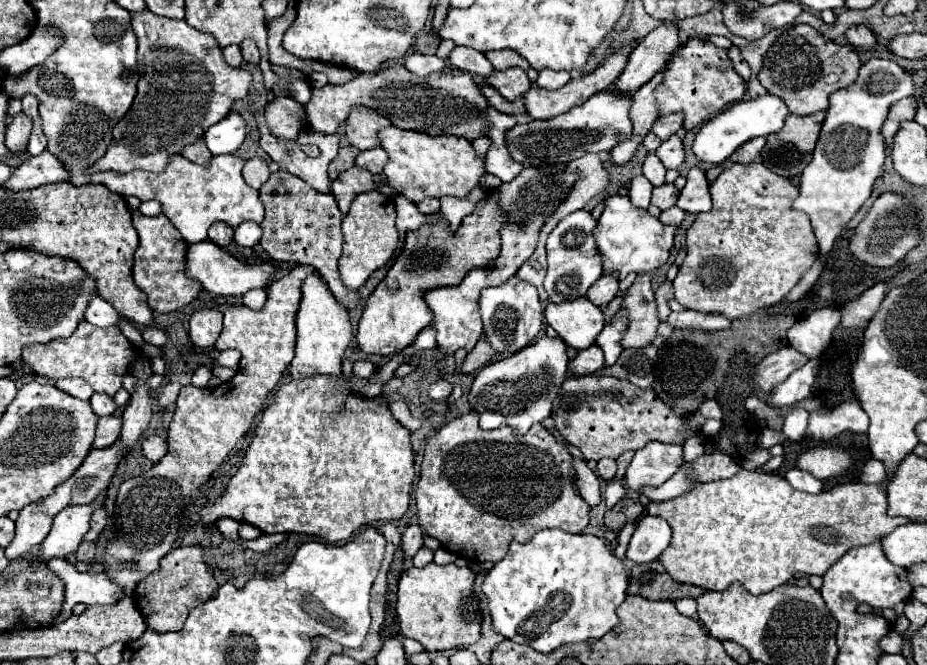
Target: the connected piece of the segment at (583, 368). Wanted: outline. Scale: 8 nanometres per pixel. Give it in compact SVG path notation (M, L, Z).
M596 345L588 347L586 351L578 351L578 357L570 361L570 371L574 375L592 375L602 367L604 367L604 355L602 349L598 349Z

